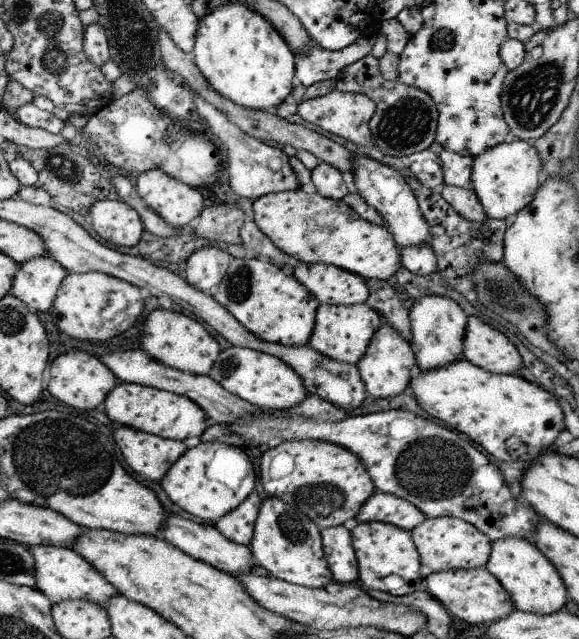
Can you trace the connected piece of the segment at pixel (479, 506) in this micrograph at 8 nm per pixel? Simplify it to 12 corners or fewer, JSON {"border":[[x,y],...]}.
{"border":[[413,412],[226,425],[261,447],[328,441],[376,490],[493,543],[542,519],[462,433]]}

